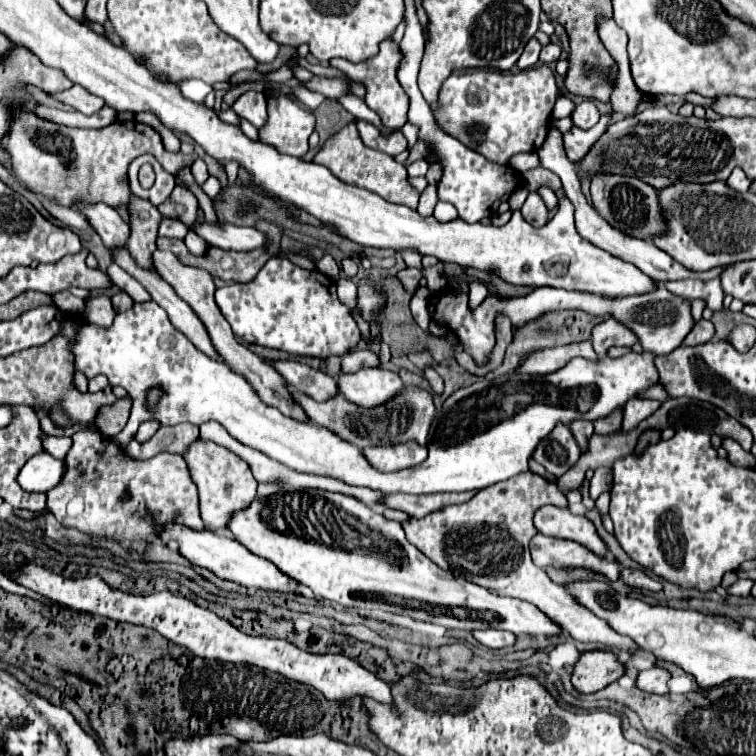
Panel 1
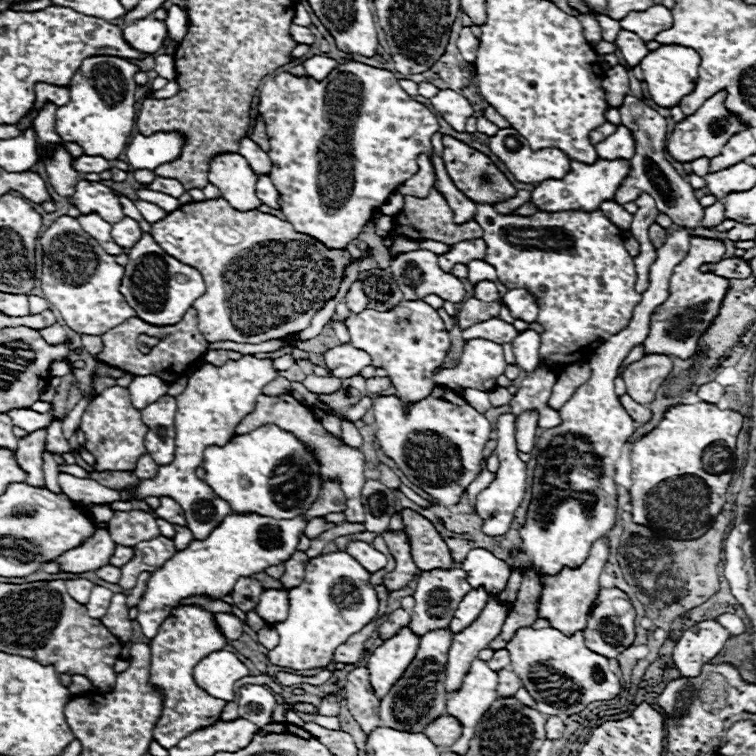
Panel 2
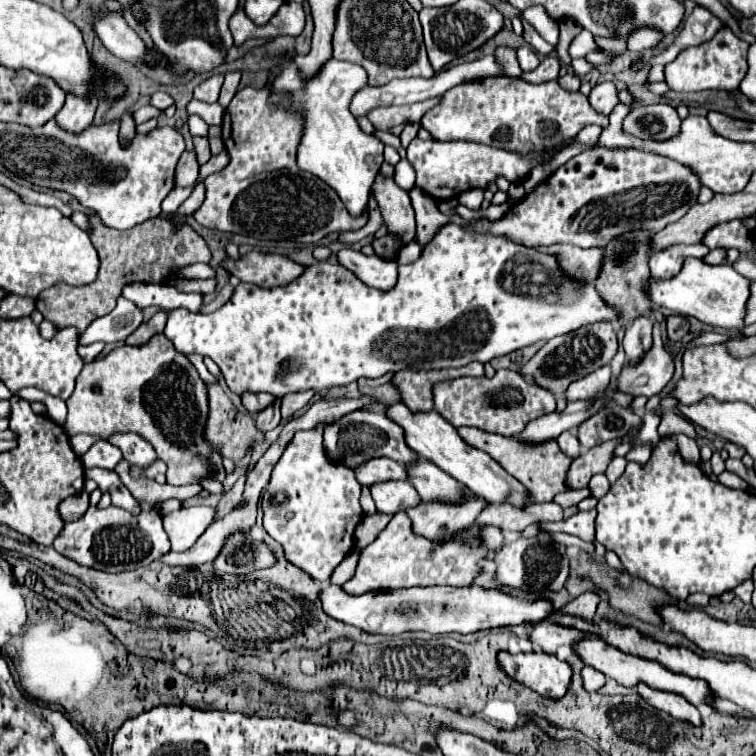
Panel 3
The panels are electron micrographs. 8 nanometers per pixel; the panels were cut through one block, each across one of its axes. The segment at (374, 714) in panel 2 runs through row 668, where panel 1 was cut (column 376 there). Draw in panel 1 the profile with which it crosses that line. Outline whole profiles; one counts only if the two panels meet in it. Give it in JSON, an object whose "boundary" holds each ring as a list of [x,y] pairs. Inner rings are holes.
{"boundary":[[[370,348],[354,350],[354,352],[346,354],[342,360],[342,372],[356,372],[364,366],[372,366],[372,368],[380,366],[380,356],[376,352],[372,352]]]}

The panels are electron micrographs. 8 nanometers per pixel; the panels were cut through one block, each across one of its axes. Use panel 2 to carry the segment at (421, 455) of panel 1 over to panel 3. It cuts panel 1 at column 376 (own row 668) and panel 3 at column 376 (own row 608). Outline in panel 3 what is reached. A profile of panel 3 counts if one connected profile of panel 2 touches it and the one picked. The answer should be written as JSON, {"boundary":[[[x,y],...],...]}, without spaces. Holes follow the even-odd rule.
{"boundary":[[[408,480],[378,482],[370,488],[370,494],[374,498],[378,512],[384,514],[396,514],[400,510],[406,510],[408,506],[420,504],[420,496]]]}

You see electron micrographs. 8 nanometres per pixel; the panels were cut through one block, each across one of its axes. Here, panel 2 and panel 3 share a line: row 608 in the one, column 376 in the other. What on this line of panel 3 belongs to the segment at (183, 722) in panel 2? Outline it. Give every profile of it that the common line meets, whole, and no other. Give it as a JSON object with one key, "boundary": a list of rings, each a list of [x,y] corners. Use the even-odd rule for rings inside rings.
{"boundary":[[[380,172],[372,184],[372,196],[378,202],[388,234],[402,238],[400,240],[402,246],[410,244],[416,234],[416,222],[414,222],[414,208],[410,204],[408,192],[402,190],[394,182],[394,178],[388,178]]]}

